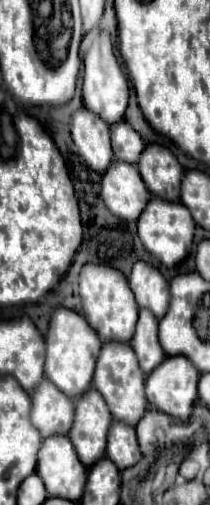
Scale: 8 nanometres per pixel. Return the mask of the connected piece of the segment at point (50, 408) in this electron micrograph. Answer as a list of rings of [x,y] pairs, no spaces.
[[[43,380],[39,390],[33,390],[31,404],[31,424],[41,432],[43,438],[69,432],[75,406],[65,394],[59,394],[51,382]]]

